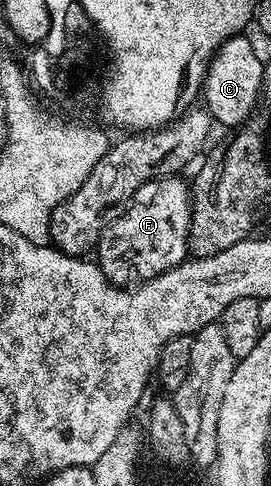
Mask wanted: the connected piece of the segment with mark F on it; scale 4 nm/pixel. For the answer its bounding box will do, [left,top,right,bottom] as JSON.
[94,176,192,288]

